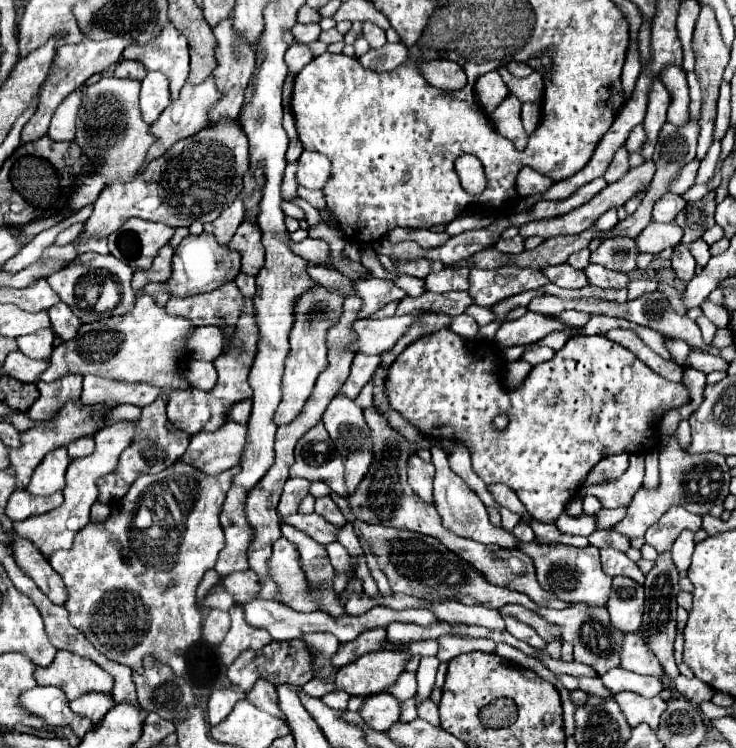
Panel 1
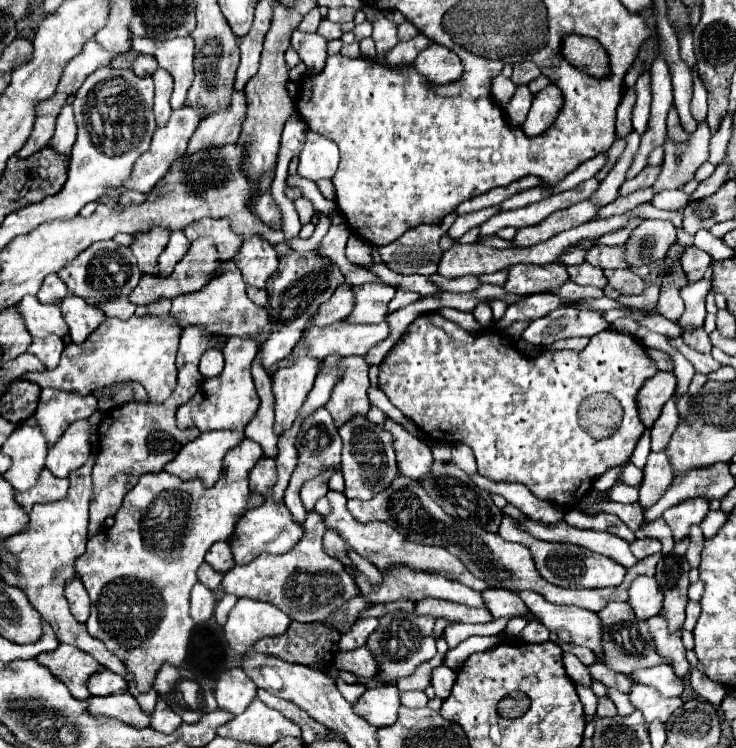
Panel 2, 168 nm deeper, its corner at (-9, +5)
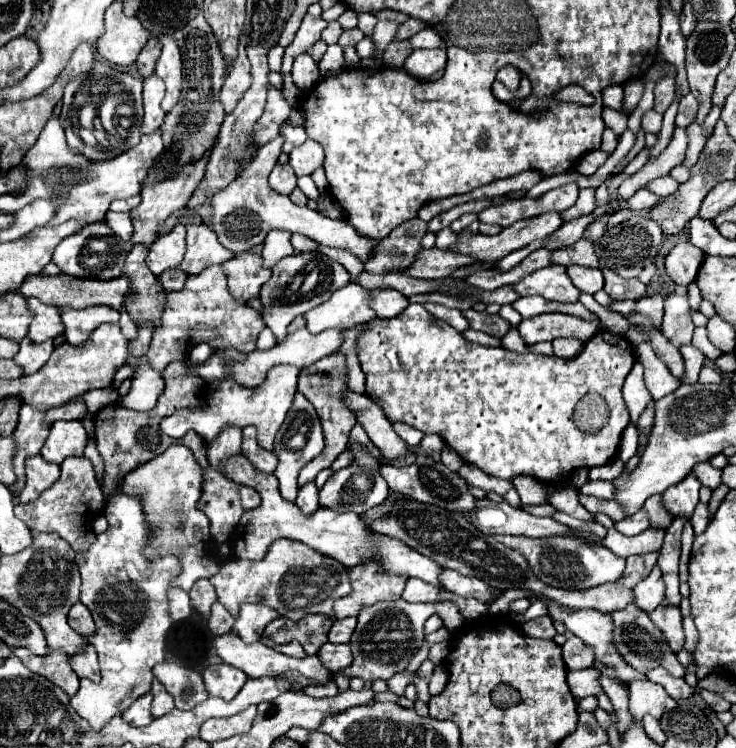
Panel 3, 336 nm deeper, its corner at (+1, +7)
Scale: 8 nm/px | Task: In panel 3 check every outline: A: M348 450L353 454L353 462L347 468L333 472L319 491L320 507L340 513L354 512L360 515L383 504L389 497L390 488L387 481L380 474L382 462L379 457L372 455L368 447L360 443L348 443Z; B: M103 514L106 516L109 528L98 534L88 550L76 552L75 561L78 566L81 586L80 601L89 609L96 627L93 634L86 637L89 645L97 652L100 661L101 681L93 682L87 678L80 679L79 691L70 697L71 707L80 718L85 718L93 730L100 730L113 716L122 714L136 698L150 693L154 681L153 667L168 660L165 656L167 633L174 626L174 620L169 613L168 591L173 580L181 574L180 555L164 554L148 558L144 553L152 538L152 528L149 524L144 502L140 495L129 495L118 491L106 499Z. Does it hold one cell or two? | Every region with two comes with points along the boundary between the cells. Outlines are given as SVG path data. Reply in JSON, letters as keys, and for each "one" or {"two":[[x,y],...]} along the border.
{"A":"one","B":"one"}

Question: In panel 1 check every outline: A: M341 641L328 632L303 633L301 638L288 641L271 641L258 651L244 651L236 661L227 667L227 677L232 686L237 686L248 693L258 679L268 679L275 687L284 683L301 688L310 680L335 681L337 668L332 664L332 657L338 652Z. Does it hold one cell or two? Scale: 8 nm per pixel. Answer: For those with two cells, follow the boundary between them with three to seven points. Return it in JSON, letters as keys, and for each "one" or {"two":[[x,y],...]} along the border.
{"A":{"two":[[301,638],[300,640],[311,655],[311,673],[313,677]]}}

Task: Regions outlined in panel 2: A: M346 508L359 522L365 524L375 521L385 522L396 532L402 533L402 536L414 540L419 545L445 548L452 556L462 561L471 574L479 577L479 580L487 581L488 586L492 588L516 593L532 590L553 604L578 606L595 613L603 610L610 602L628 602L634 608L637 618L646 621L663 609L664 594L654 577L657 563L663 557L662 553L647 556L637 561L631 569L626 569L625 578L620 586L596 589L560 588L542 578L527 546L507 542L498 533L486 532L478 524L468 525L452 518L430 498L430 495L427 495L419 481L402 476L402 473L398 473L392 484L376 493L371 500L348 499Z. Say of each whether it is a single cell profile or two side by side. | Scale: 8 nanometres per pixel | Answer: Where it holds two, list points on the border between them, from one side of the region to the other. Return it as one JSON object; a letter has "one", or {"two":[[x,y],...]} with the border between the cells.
{"A":{"two":[[653,577],[640,575],[628,588],[628,601]]}}

